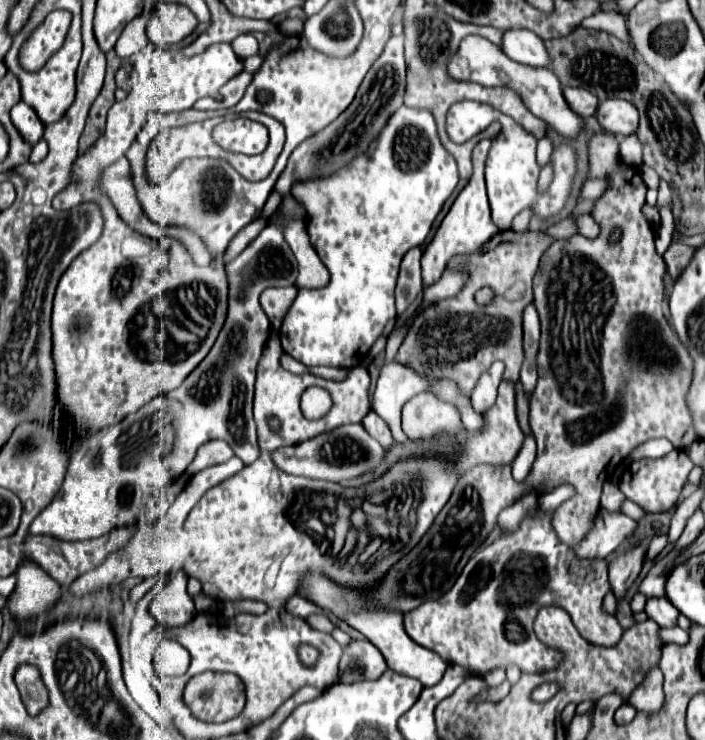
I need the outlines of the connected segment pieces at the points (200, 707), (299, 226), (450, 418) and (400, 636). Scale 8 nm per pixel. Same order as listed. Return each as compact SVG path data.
M204 672L188 682L184 690L184 702L200 720L226 722L242 712L242 690L244 686L238 676Z
M290 222L286 226L286 240L298 260L298 282L296 278L290 278L290 284L296 284L298 288L320 288L328 284L328 270L306 236L306 224Z
M418 394L404 404L402 430L412 440L430 440L438 432L460 438L464 426L458 410L432 394Z
M378 608L378 610L358 610L358 612L352 612L348 614L346 622L354 628L358 628L384 656L384 660L388 662L388 666L398 672L398 674L404 674L404 676L410 676L410 678L416 678L422 682L422 686L434 686L442 680L448 664L436 656L434 652L414 644L414 640L410 640L410 636L406 636L404 628L402 628L402 614L398 612L392 612L392 610L384 610L384 608Z

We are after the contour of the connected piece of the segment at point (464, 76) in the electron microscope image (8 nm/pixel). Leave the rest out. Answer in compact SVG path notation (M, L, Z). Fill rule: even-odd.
M466 36L460 42L460 50L450 60L448 72L456 80L470 80L470 82L476 82L476 84L482 84L482 86L512 88L514 92L518 92L522 96L524 106L534 116L542 118L550 128L554 128L562 136L574 138L578 134L578 130L582 128L582 118L578 118L570 110L570 106L566 104L566 100L562 96L560 80L554 76L552 70L548 70L548 68L534 68L534 66L530 68L526 64L514 62L496 44L492 44L490 40L486 40L482 36Z

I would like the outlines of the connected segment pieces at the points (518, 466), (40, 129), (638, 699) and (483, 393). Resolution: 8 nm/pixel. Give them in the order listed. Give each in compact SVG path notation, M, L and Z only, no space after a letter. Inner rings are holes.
M526 434L526 436L524 436L522 450L518 452L518 456L516 456L516 458L512 460L512 464L510 464L510 466L512 466L512 476L514 476L514 480L522 482L522 480L528 476L534 458L536 458L536 442L534 442L534 436L532 436L532 434Z
M18 102L12 112L10 112L12 124L16 126L16 130L20 132L20 136L28 142L28 144L36 144L42 134L44 134L44 124L38 120L36 112L26 104L26 102Z
M658 666L650 668L646 672L646 678L636 688L634 696L628 698L628 702L642 712L656 712L664 704L664 692L662 692L662 672Z
M494 362L476 382L474 390L472 390L472 406L476 408L476 412L484 412L486 408L490 408L496 400L496 390L498 384L502 380L502 372L504 372L504 364L502 362Z

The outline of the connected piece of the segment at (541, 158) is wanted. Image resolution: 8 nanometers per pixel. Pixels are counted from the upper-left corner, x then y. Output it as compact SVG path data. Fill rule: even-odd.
M542 138L538 142L538 156L536 156L538 164L544 166L550 160L550 156L552 156L552 142L550 142L550 138Z

